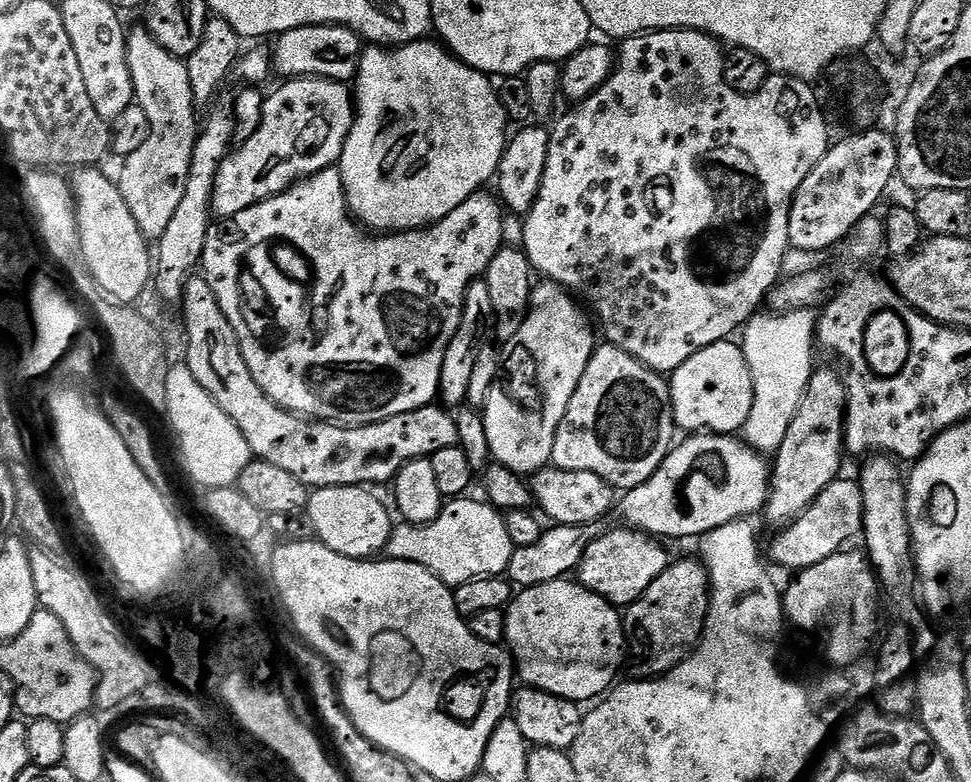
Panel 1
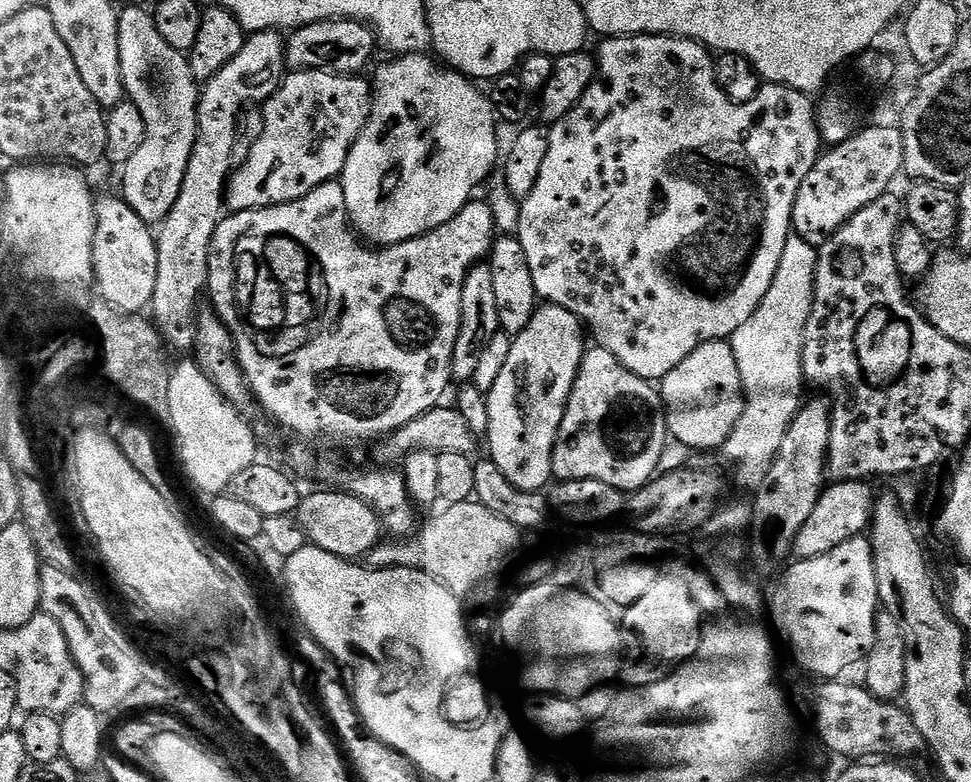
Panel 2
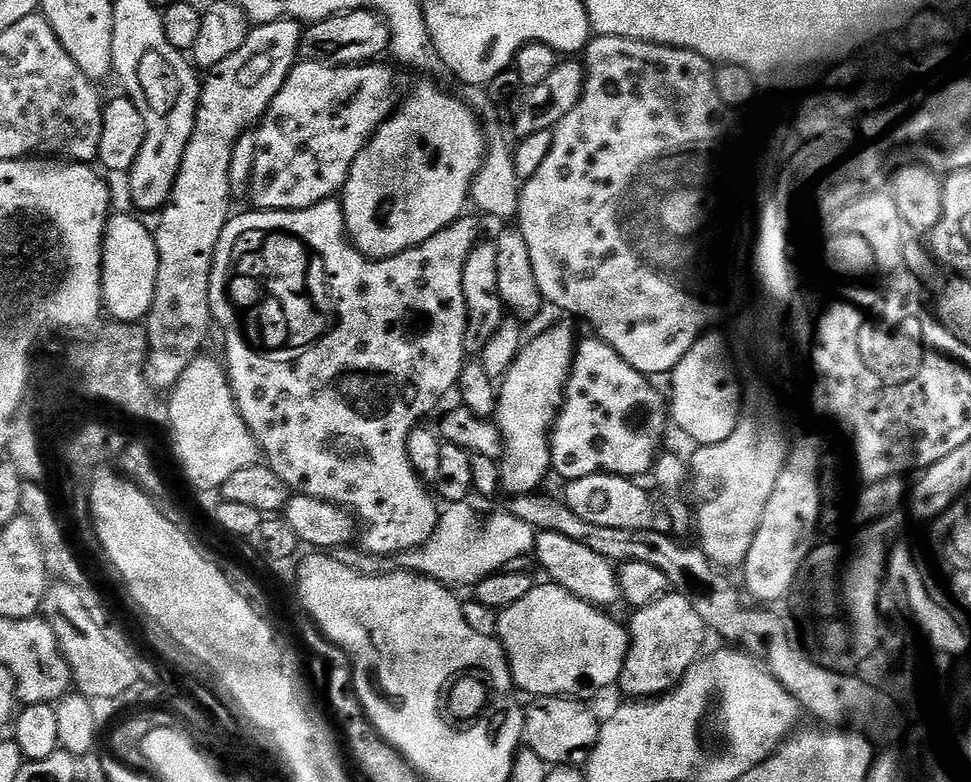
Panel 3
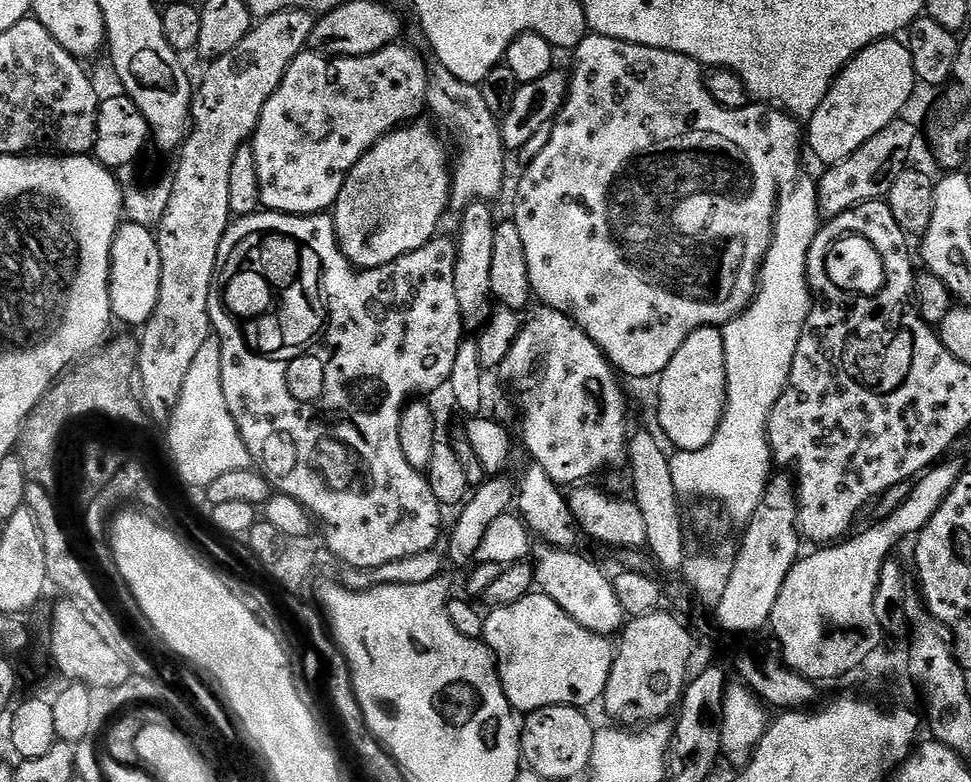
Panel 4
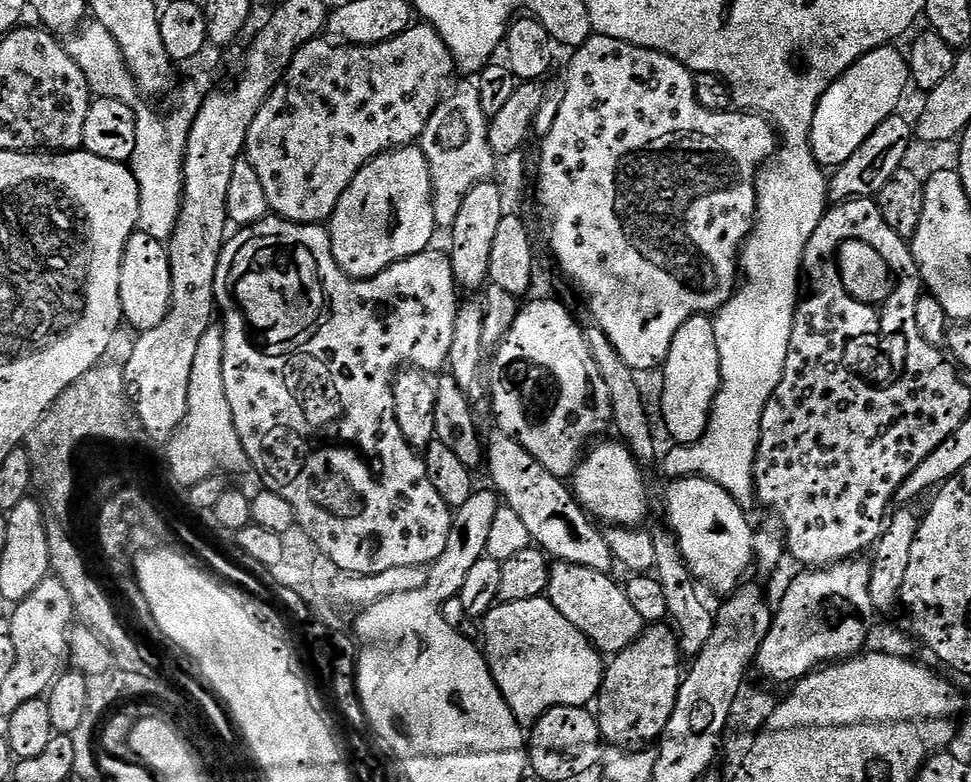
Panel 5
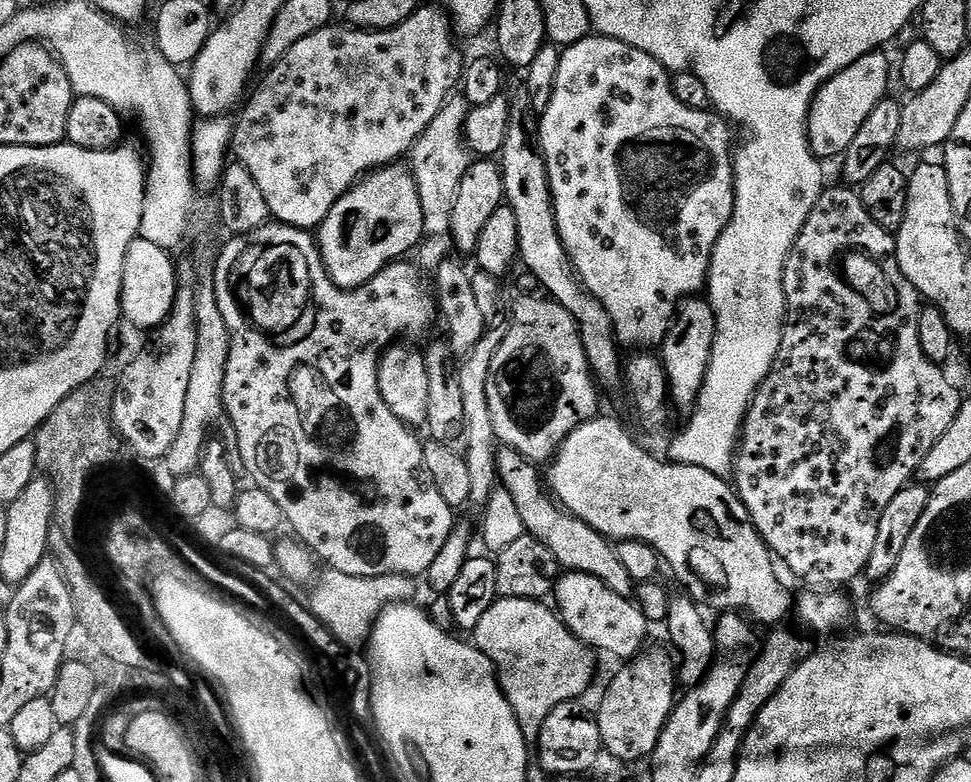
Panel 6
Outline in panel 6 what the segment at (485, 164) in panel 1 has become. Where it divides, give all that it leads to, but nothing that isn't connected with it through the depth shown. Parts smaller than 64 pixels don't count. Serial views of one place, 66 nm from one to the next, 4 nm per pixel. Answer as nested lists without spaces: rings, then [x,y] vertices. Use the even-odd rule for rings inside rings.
[[[397,162],[387,168],[377,168],[369,172],[342,199],[336,203],[334,210],[320,224],[318,243],[320,257],[328,271],[328,277],[340,288],[361,288],[370,282],[389,264],[399,261],[420,239],[425,239],[422,203],[419,201],[418,186],[412,176],[411,167]]]

